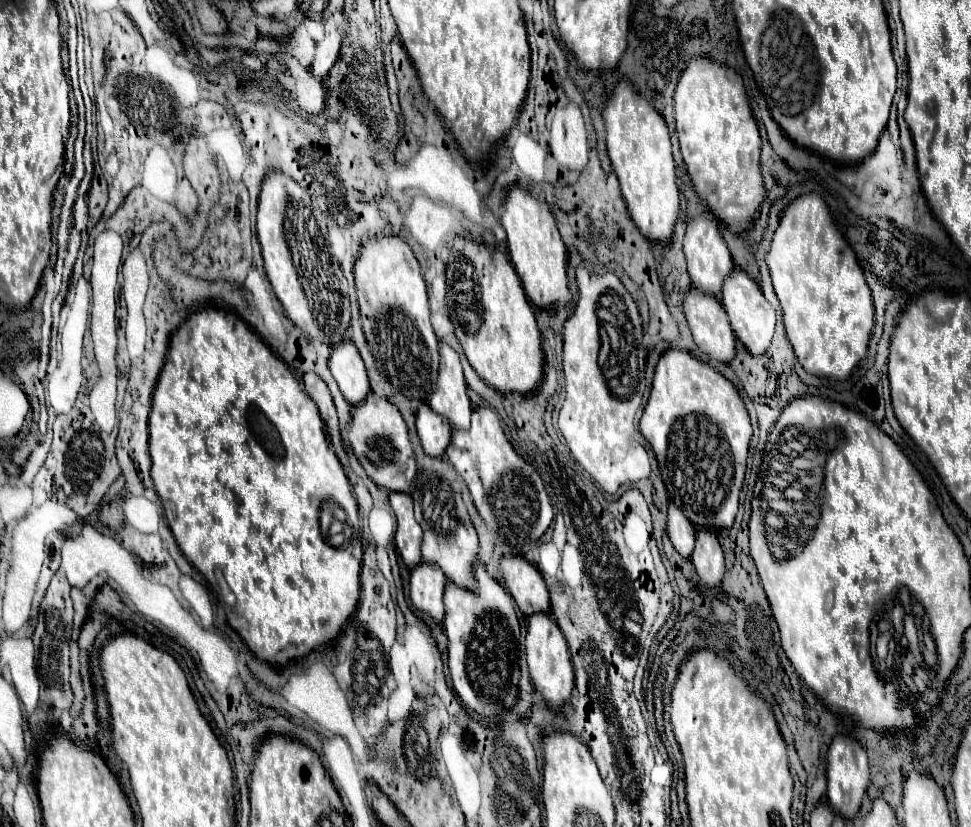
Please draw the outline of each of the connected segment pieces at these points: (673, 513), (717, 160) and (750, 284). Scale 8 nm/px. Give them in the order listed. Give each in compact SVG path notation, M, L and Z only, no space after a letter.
M669 503L667 533L669 533L671 543L675 545L675 549L683 557L689 557L693 547L695 547L695 527L691 525L691 521L683 515L683 511L675 503Z
M695 57L691 59L691 63L687 63L677 83L673 99L675 99L675 121L677 121L681 153L695 191L719 221L727 223L735 233L743 231L749 225L749 221L755 217L759 205L763 203L765 187L759 169L759 151L761 151L759 127L753 119L741 75L737 75L731 67L719 65L709 57Z
M735 267L727 279L723 281L723 291L721 291L721 303L729 315L731 327L737 335L737 339L749 349L753 355L763 355L767 347L771 345L771 337L775 333L775 311L771 303L765 299L759 283L751 279L743 269Z

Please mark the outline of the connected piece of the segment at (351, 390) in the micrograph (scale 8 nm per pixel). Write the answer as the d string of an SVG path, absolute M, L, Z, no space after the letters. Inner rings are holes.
M341 339L333 345L329 357L329 369L343 393L343 397L355 405L369 395L369 379L363 367L363 359L349 339Z

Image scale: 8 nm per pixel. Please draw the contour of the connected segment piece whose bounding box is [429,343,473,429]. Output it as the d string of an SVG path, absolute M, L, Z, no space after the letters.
M441 343L441 367L437 377L437 389L429 395L429 407L447 417L455 429L467 429L471 423L471 399L467 395L467 383L457 351L447 343Z

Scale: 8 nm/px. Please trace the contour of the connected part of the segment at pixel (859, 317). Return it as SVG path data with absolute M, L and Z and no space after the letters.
M805 193L797 197L781 215L779 227L773 233L771 245L765 255L767 267L773 277L773 287L783 309L787 337L805 371L819 377L847 379L853 367L865 357L867 343L873 329L875 313L873 313L871 289L857 263L855 251L851 251L851 255L847 251L851 251L851 245L837 229L823 197L819 193Z

